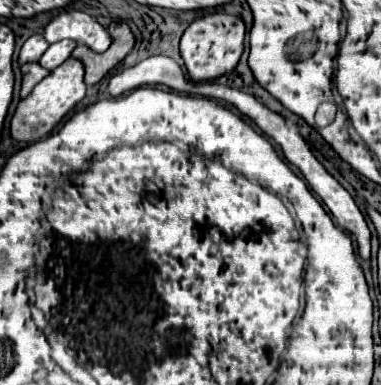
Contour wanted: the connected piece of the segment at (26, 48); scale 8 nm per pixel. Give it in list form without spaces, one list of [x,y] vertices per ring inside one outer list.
[[[35,34],[35,36],[31,36],[25,44],[23,44],[23,48],[21,48],[21,52],[19,52],[19,62],[21,64],[27,64],[27,62],[39,62],[39,58],[43,56],[43,52],[47,50],[47,40],[41,36],[41,34]]]

